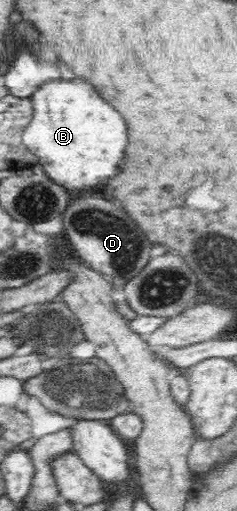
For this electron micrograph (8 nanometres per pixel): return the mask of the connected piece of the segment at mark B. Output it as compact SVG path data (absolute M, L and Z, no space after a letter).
M58 79L42 83L32 95L33 118L24 128L23 143L36 155L49 179L66 189L72 198L104 194L104 187L114 175L118 159L122 159L122 147L126 147L126 123L122 123L116 111L92 84L85 79Z

